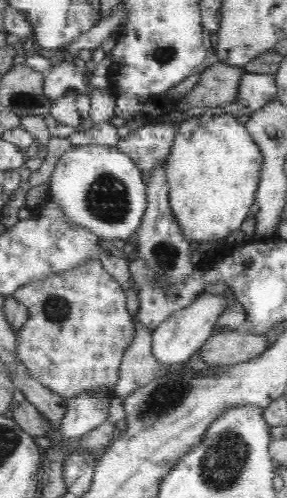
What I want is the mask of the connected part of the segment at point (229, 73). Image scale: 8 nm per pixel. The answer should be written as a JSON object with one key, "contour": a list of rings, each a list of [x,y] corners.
{"contour":[[[215,63],[206,68],[199,76],[197,86],[187,92],[185,98],[174,100],[177,109],[190,109],[200,106],[227,106],[235,103],[239,82],[245,70],[227,63]]]}

